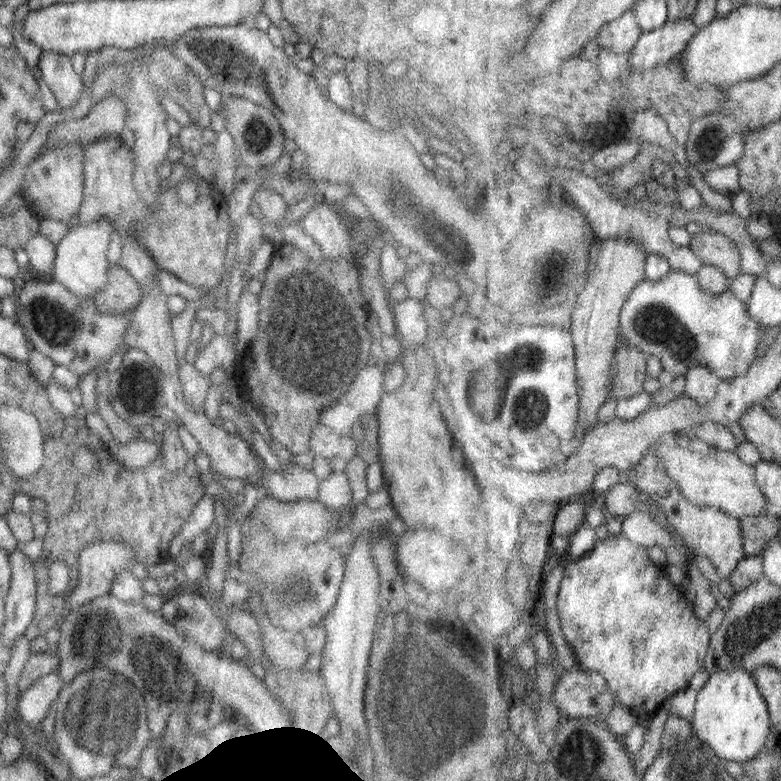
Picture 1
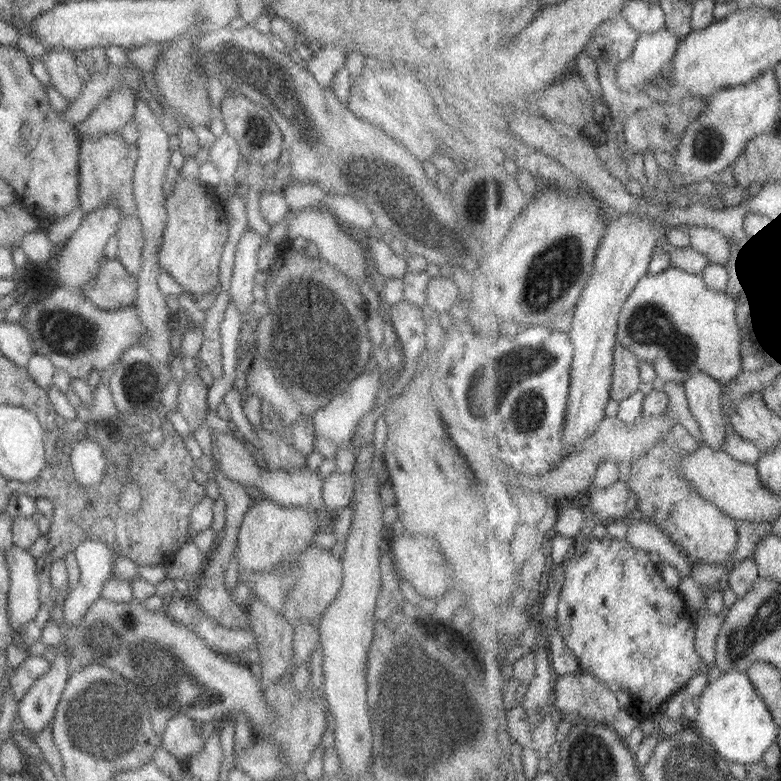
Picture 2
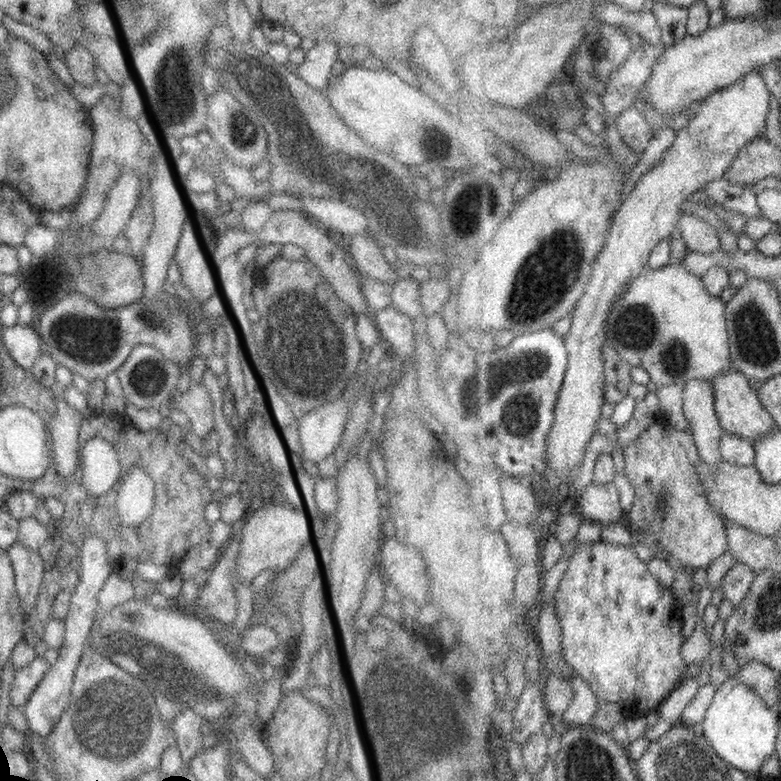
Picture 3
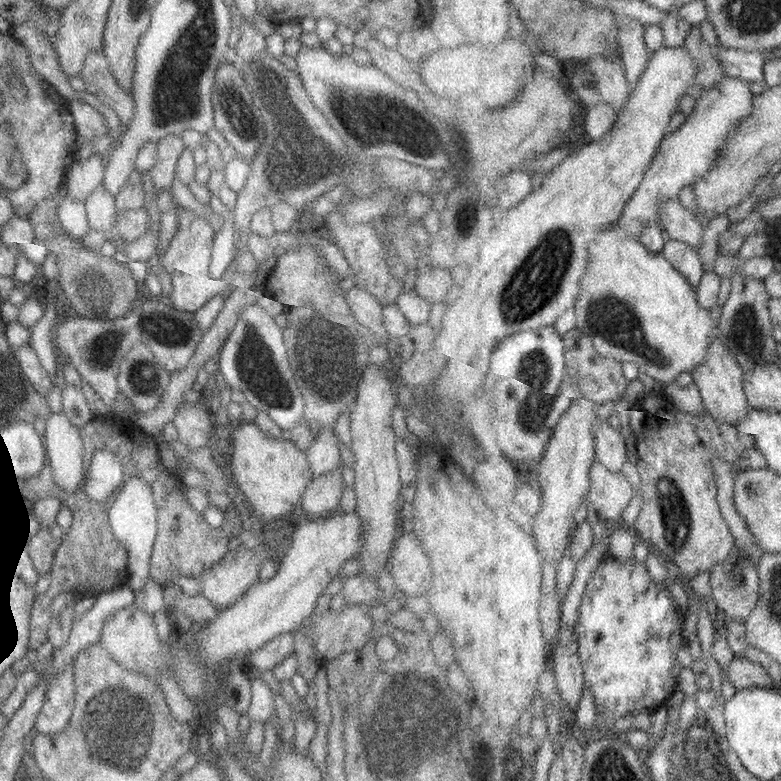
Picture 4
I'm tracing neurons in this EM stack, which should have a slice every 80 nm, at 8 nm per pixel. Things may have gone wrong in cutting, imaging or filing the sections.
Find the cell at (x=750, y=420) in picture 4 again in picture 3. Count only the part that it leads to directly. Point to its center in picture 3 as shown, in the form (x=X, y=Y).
(x=777, y=457)

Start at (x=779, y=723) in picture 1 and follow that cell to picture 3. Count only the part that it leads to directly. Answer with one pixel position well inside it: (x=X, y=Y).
(x=763, y=678)

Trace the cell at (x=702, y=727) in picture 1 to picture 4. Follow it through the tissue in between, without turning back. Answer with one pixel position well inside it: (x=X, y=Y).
(x=762, y=728)

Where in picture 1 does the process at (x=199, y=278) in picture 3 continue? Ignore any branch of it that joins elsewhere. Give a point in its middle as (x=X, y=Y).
(x=190, y=242)

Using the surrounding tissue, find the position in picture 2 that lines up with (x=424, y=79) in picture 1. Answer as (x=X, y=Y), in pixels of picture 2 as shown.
(x=424, y=79)

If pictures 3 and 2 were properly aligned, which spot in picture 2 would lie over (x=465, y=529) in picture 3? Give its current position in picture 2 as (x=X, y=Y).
(x=473, y=526)

